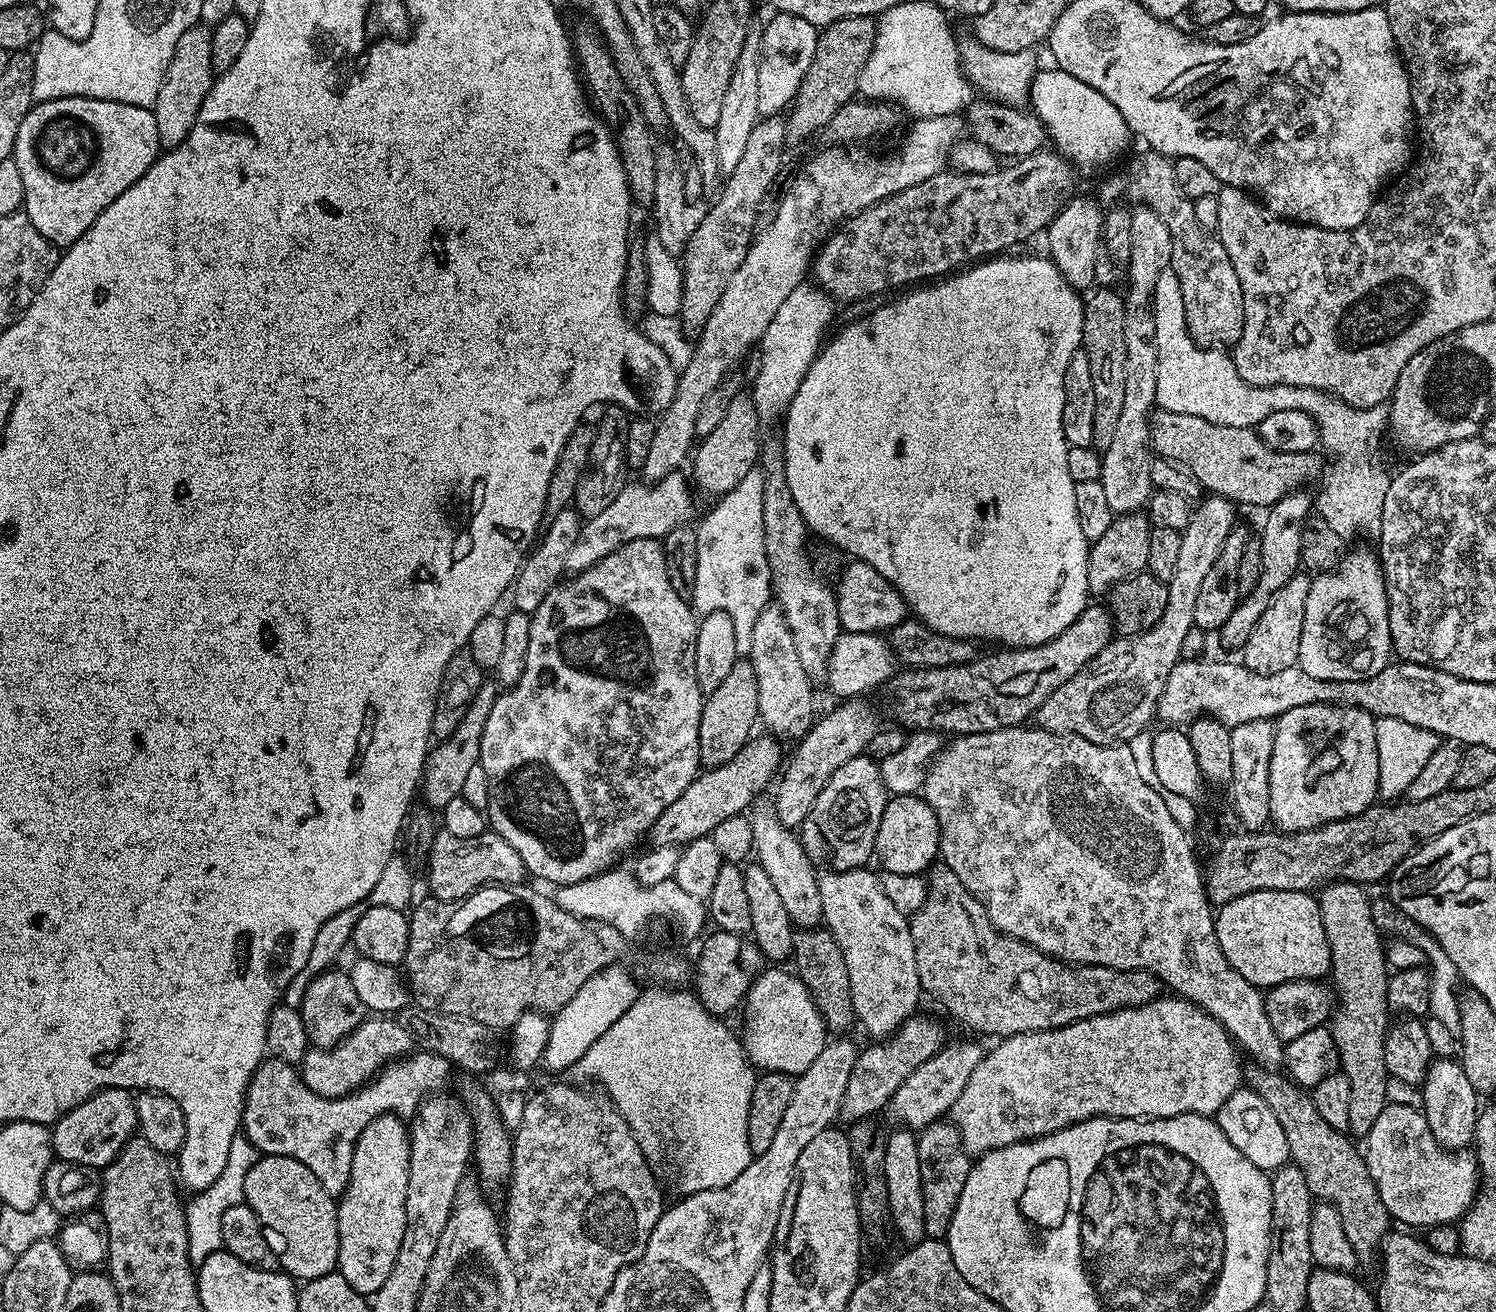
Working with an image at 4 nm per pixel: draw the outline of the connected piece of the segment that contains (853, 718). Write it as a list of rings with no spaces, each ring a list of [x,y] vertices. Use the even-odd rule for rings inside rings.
[[[848,698],[837,703],[840,704],[837,708],[830,709],[821,720],[819,717],[808,731],[799,737],[800,746],[789,762],[787,759],[786,767],[779,777],[780,785],[779,780],[775,785],[777,788],[774,811],[787,828],[800,828],[834,770],[845,765],[850,759],[865,755],[870,738],[874,738],[876,729],[882,724],[882,720],[876,717],[875,710],[866,701],[864,698]]]

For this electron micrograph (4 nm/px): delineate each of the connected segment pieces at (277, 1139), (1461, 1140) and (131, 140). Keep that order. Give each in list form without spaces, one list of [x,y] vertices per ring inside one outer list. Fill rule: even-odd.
[[[416,1050],[407,1058],[397,1059],[391,1066],[385,1067],[379,1075],[367,1081],[366,1086],[357,1088],[355,1092],[338,1098],[326,1098],[322,1094],[314,1094],[314,1090],[310,1090],[310,1086],[306,1086],[300,1079],[299,1071],[293,1065],[278,1059],[265,1058],[254,1070],[248,1083],[248,1093],[244,1096],[242,1134],[255,1146],[257,1153],[266,1156],[289,1156],[302,1162],[302,1166],[309,1168],[314,1178],[322,1182],[324,1189],[334,1198],[338,1198],[348,1184],[354,1146],[365,1126],[377,1114],[415,1113],[425,1097],[443,1089],[440,1087],[443,1086],[448,1071],[450,1065],[446,1058],[442,1058],[436,1052]]]
[[[1436,1058],[1428,1068],[1428,1074],[1422,1083],[1423,1107],[1430,1134],[1443,1148],[1464,1150],[1473,1143],[1476,1134],[1478,1115],[1478,1093],[1466,1078],[1461,1061],[1456,1058]]]
[[[85,96],[33,103],[26,118],[22,118],[22,126],[18,126],[18,138],[12,151],[26,189],[22,211],[42,238],[57,246],[73,244],[86,234],[86,230],[90,230],[94,218],[98,218],[98,214],[102,214],[102,210],[106,210],[122,190],[134,186],[134,182],[150,170],[161,152],[158,122],[153,109],[113,100],[87,100]]]

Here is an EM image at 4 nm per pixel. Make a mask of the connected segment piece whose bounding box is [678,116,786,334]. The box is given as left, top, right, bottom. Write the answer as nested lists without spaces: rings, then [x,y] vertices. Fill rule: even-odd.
[[[780,116],[761,119],[747,139],[746,150],[738,161],[738,166],[727,173],[723,181],[724,189],[716,200],[716,205],[693,227],[682,255],[684,281],[682,282],[682,306],[679,321],[688,334],[698,334],[706,326],[706,318],[714,314],[722,290],[733,276],[734,270],[742,266],[746,250],[754,239],[756,219],[760,216],[760,203],[772,188],[786,149],[786,124]]]

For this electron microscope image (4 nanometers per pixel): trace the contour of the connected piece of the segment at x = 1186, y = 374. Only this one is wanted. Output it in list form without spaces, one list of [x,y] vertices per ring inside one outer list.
[[[1171,270],[1156,279],[1152,313],[1156,327],[1158,370],[1156,402],[1163,411],[1194,414],[1194,418],[1206,418],[1206,422],[1214,422],[1218,426],[1239,428],[1256,428],[1262,418],[1270,418],[1270,414],[1278,410],[1297,408],[1307,412],[1320,431],[1319,447],[1332,455],[1332,464],[1330,460],[1330,467],[1322,480],[1324,486],[1314,496],[1315,511],[1343,538],[1354,535],[1359,528],[1379,529],[1382,502],[1386,502],[1390,476],[1372,461],[1372,443],[1388,424],[1387,403],[1373,408],[1353,408],[1351,404],[1317,388],[1295,388],[1285,384],[1273,388],[1252,388],[1245,384],[1227,351],[1196,344],[1187,328],[1182,289]]]

